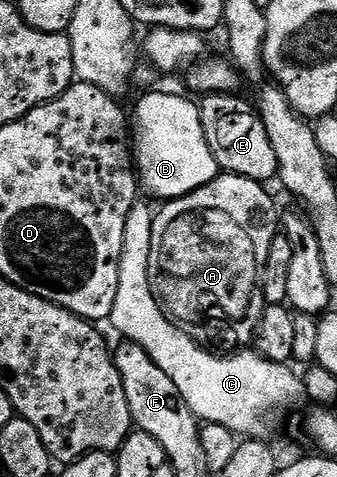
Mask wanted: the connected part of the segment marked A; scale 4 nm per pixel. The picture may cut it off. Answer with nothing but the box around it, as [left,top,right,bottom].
[148,172,278,352]

